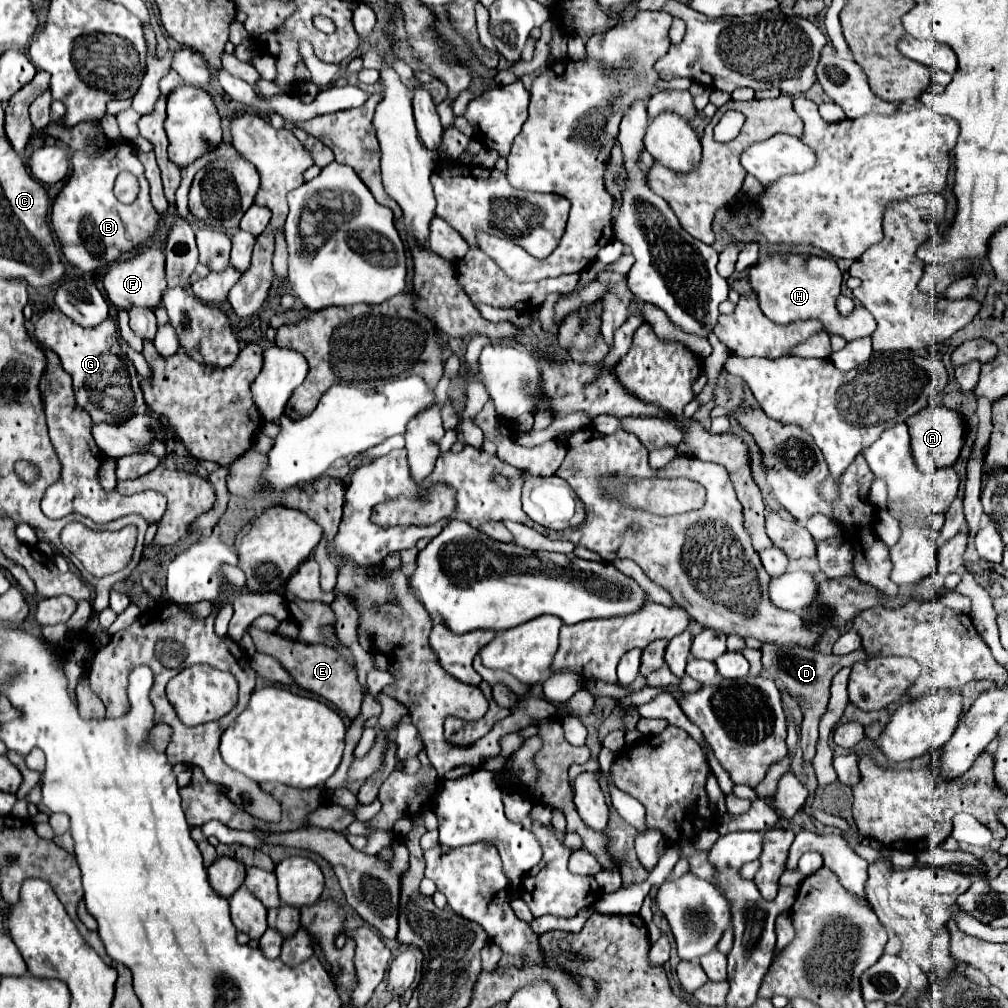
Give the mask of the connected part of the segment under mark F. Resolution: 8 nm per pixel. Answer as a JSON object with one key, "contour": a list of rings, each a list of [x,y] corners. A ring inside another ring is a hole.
{"contour":[[[147,247],[127,261],[113,263],[103,277],[103,285],[105,285],[105,293],[107,293],[109,301],[121,309],[129,309],[133,305],[155,309],[161,303],[163,289],[167,287],[163,265],[165,265],[163,249],[157,249],[157,247]]]}

